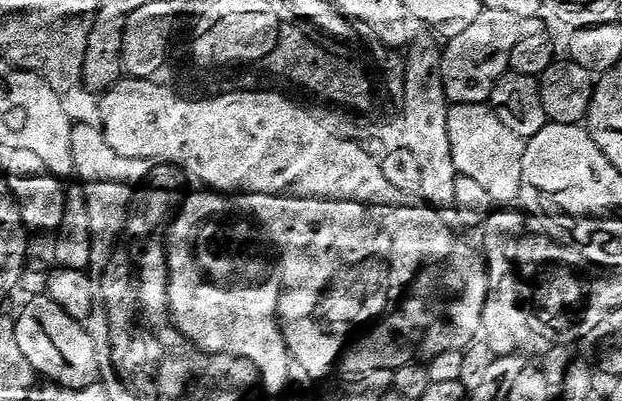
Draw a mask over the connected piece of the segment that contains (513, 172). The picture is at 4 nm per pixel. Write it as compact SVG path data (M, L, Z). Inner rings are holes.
M483 102L455 103L450 110L450 133L457 175L464 177L465 174L470 181L477 182L493 203L512 202L516 197L521 197L520 173L525 139L510 132L510 128L506 128L506 124L498 120L491 108Z

